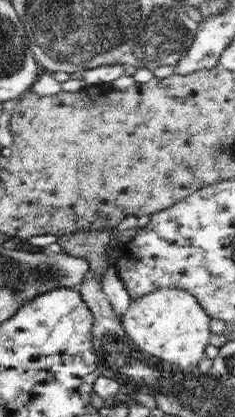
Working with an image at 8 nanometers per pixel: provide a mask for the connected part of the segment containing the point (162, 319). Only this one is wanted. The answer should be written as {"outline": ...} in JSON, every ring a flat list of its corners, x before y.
{"outline":[[179,285,157,286,144,294,130,296,130,302,123,315,123,327,127,335,135,341,143,351,155,357,171,362,182,368,195,367,200,359,205,357,204,349,209,343,209,321,212,317,203,309,195,294]]}

